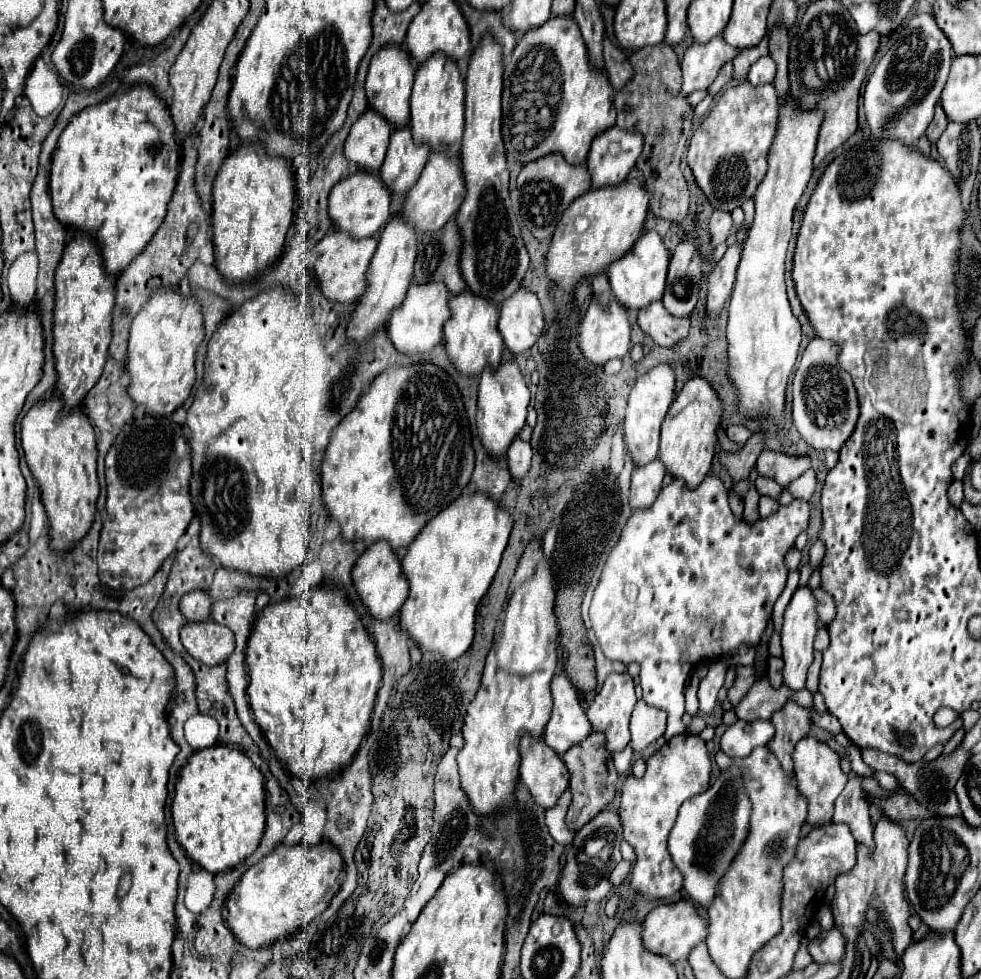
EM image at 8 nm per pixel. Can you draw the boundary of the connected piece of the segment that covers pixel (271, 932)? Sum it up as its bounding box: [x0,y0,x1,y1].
[228,841,342,949]

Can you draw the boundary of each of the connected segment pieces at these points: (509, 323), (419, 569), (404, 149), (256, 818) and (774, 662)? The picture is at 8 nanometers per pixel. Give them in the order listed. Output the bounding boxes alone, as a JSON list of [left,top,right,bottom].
[[498,287,544,353],[400,493,512,661],[380,125,430,193],[172,745,266,873],[768,657,784,685]]

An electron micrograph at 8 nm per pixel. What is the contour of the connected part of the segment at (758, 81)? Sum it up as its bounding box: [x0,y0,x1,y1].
[748,57,776,87]

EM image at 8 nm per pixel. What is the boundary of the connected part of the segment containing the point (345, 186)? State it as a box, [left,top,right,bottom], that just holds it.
[330,169,392,237]

